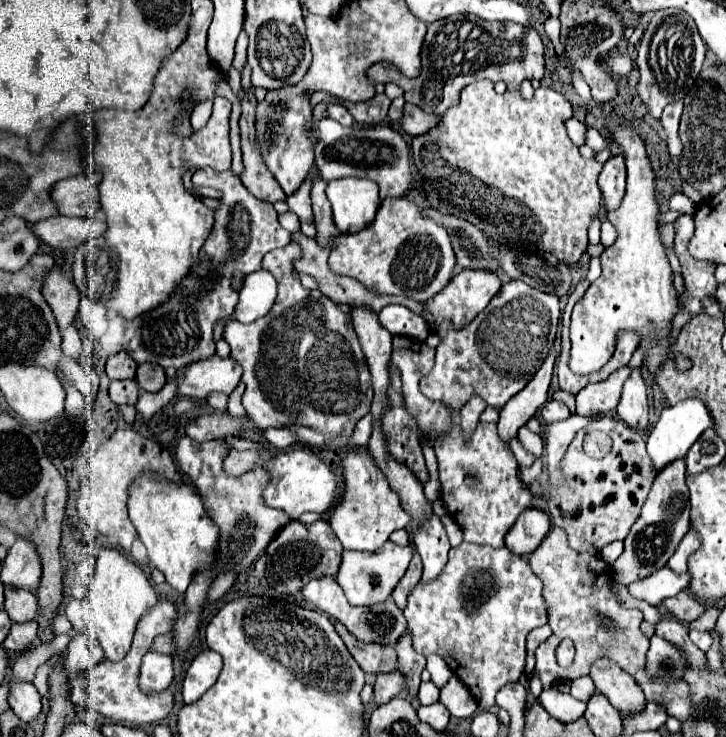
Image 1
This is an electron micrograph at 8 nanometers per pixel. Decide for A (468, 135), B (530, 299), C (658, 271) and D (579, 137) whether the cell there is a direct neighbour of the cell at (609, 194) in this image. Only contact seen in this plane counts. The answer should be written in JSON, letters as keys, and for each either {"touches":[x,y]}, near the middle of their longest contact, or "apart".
{"A":{"touches":[599,187]},"B":"apart","C":{"touches":[624,184]},"D":"apart"}

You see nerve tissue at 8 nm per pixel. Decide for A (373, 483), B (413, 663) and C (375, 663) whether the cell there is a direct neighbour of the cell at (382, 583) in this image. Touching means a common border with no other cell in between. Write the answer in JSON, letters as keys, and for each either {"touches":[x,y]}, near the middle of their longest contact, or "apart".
{"A":{"touches":[367,551]},"B":"apart","C":"apart"}

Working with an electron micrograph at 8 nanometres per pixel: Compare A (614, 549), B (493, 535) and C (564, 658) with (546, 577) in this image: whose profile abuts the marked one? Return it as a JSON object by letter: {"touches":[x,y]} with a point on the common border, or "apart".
{"A":{"touches":[604,559]},"B":"apart","C":{"touches":[573,657]}}

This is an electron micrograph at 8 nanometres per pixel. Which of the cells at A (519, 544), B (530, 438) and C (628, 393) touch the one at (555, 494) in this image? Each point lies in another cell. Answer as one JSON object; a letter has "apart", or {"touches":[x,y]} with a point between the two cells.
{"A":{"touches":[548,515]},"B":"apart","C":{"touches":[628,424]}}

